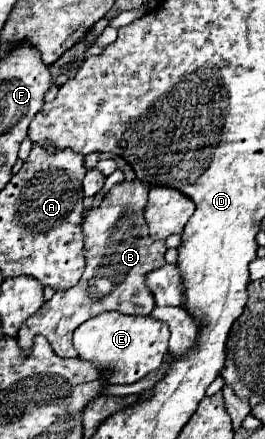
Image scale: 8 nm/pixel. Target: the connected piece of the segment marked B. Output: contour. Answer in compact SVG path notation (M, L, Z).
M124 180L114 186L110 194L100 202L100 206L92 208L84 218L84 238L86 238L86 270L80 282L70 288L56 292L52 300L44 302L40 310L26 320L22 332L18 332L18 344L24 350L24 356L32 350L32 342L36 336L44 336L52 350L62 358L78 356L72 346L72 332L86 322L88 318L116 310L122 314L142 314L148 316L156 306L150 288L146 286L146 274L166 264L166 240L150 240L148 226L144 220L144 208L148 202L150 186L140 180Z

